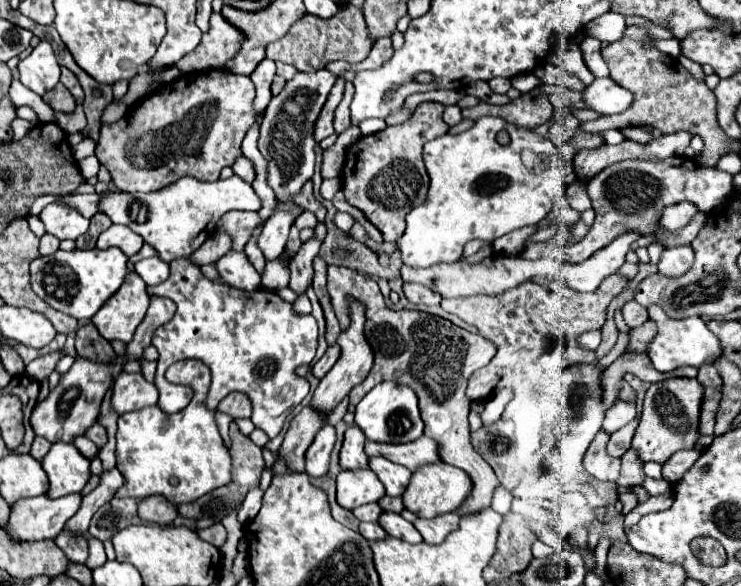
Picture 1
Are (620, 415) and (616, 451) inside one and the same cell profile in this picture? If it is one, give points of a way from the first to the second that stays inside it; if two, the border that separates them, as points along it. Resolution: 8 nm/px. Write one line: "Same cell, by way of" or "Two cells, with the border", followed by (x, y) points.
Two cells, with the border (610, 436), (637, 418)

